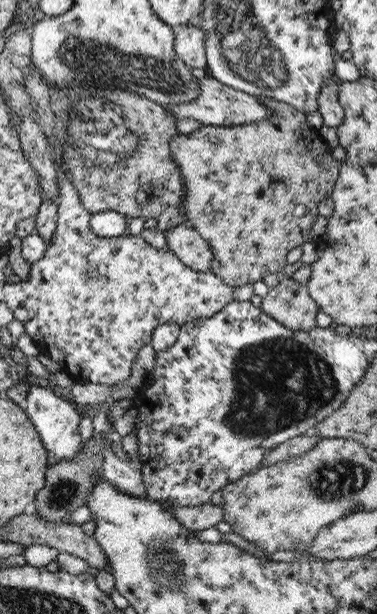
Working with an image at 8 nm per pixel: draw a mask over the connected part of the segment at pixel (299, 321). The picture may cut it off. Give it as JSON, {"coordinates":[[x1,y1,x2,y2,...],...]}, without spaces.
{"coordinates":[[287,278,267,291,260,309,275,322,292,331,307,331,315,327,318,306,307,294,306,286]]}

